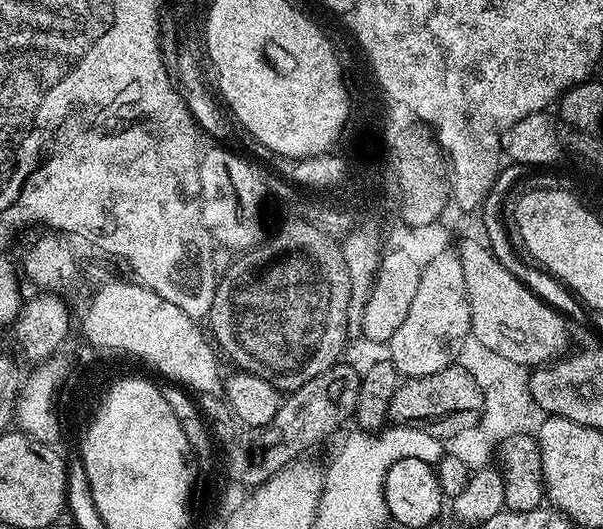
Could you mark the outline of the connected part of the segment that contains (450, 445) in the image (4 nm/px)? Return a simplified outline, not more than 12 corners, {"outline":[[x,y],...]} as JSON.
{"outline":[[483,345],[460,367],[484,391],[487,413],[445,440],[445,454],[471,471],[494,447],[542,426],[529,370]]}

